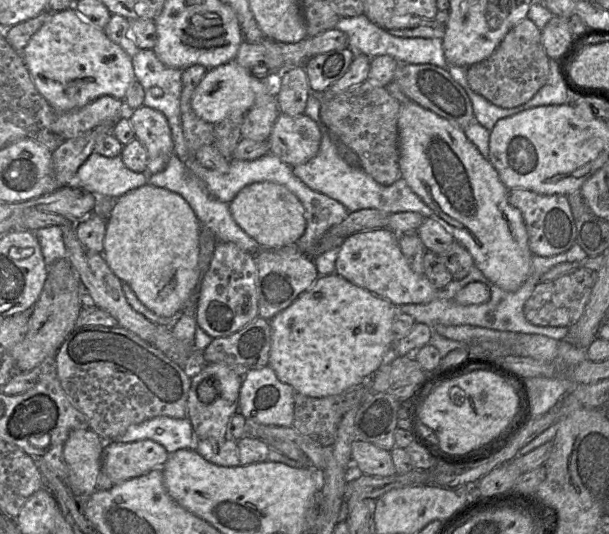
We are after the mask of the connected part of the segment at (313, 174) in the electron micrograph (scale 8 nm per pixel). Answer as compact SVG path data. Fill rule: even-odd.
M322 127L322 140L317 155L304 164L292 168L294 174L309 188L323 193L345 206L350 212L374 209L387 214L417 212L424 218L431 218L433 211L410 188L404 179L384 186L375 181L361 167L348 163L341 155L337 138Z

